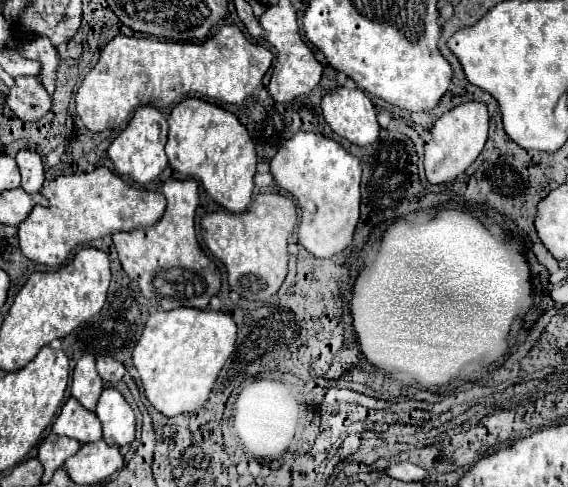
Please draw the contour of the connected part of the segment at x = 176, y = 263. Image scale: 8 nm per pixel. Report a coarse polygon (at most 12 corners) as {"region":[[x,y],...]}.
{"region":[[168,179],[154,227],[114,233],[162,309],[208,309],[222,273],[196,239],[194,179]]}

